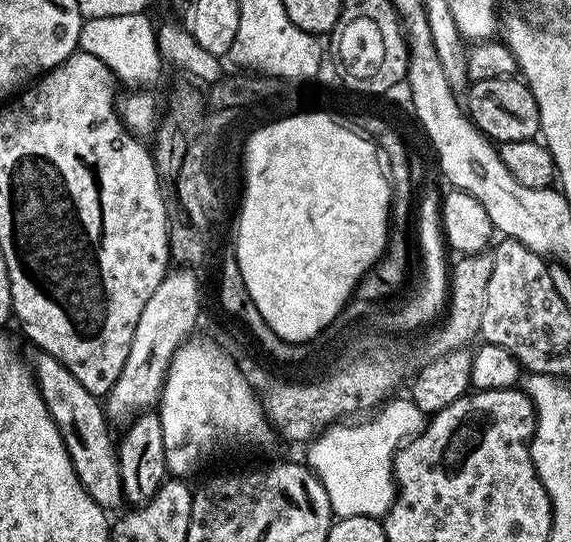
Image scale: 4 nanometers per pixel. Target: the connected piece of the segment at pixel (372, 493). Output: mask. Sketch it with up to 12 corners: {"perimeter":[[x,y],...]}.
{"perimeter":[[411,398],[307,444],[333,516],[383,517],[392,460],[423,431]]}

